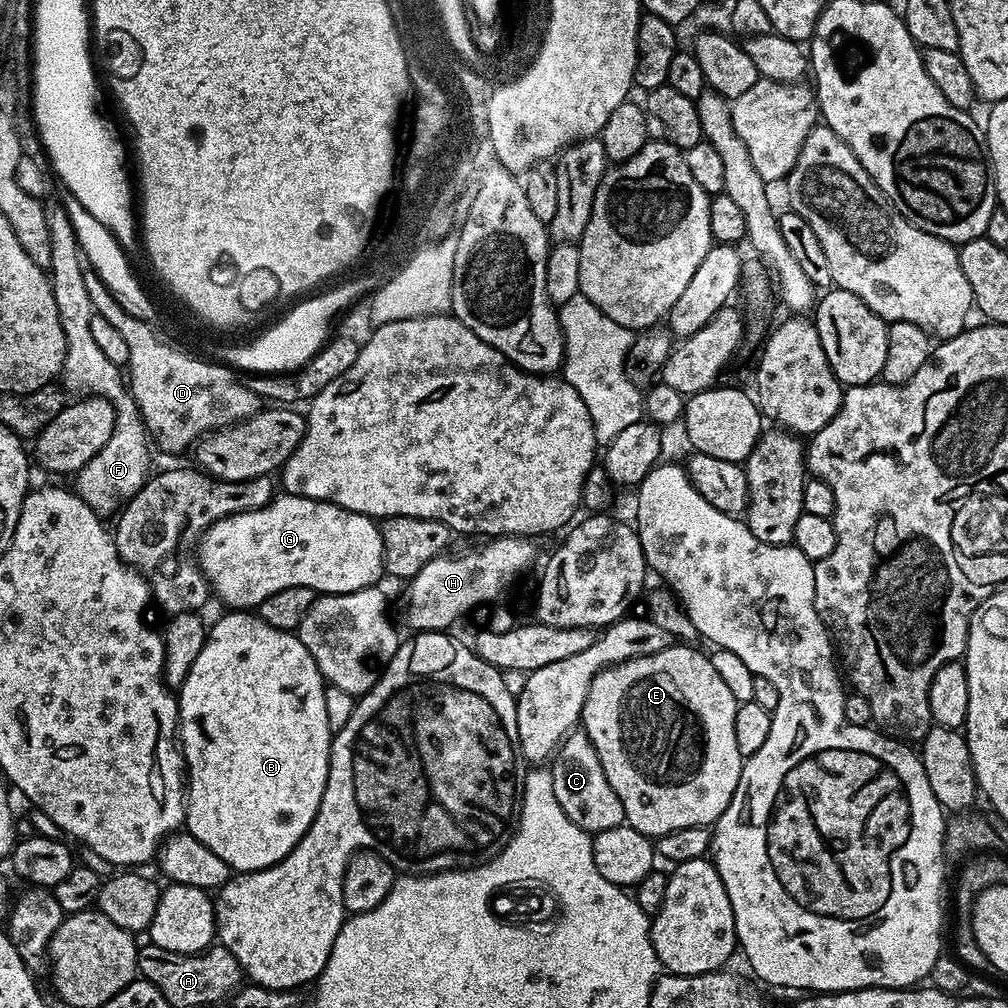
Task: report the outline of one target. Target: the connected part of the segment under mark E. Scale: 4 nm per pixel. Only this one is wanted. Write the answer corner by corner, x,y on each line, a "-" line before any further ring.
676,642
672,647
653,656
634,657
632,660
624,661
616,667
601,672
586,694
582,731
590,738
594,750
598,750
598,762
602,762
602,770
606,770
606,782
614,786
614,794
618,794
622,802
622,810
628,827
638,830
643,836
649,838
659,838
674,830
686,830
686,826
706,828
715,825
716,819
724,813
726,806
730,806
730,798
734,798
734,790
738,790
738,778
742,778
746,757
738,750
738,737
734,734
734,718
738,702
734,694
730,694
726,682
722,682
718,670
714,670
711,659
692,647
696,646

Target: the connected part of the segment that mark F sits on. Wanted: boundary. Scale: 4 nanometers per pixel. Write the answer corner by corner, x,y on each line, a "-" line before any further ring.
48,198
43,201
44,214
46,216
46,227
50,230
50,262
47,266
47,273
52,281
54,290
54,302
58,302
58,318
62,318
62,330
64,331
64,367
62,369
62,384
69,393
79,394
81,397
86,396
105,396
112,403
112,409
116,412
116,423
112,425
112,433
108,435
108,440
94,455
82,470
75,473
74,491
80,496
86,506
90,506
93,511
101,517
108,518
108,515
119,513
128,501
142,490
142,486
150,478
148,472
148,463
151,462
152,456
148,453
148,444
150,448
150,437
148,430
144,426
144,419
136,405
136,399
132,396
131,391
122,375
121,365
110,362
106,354
102,354
102,349
96,345
94,337
90,331
90,318
94,314
90,294
86,290
86,271
82,263
82,255
78,242
75,237
74,226
71,225
70,218
64,209
61,201
56,198

